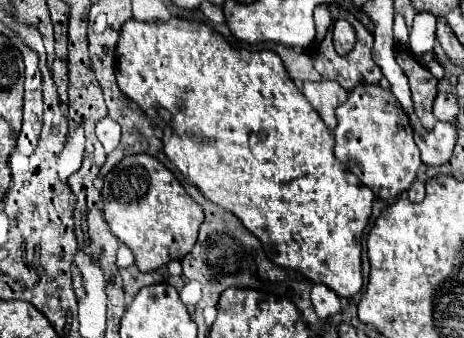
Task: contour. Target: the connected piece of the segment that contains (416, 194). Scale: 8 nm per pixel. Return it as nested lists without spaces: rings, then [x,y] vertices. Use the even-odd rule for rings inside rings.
[[[416,179],[416,181],[412,183],[412,187],[406,191],[406,197],[408,197],[410,201],[422,201],[422,199],[424,199],[424,181],[422,181],[422,179]]]

